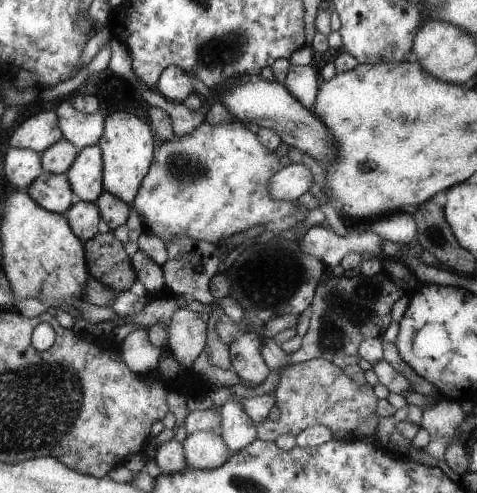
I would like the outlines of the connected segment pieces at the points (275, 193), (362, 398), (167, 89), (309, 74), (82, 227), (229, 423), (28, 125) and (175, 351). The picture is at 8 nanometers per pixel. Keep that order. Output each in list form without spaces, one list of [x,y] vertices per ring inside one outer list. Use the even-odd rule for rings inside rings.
[[[292,162],[271,179],[271,195],[275,199],[296,201],[310,190],[313,182],[308,166]]]
[[[316,357],[296,364],[286,365],[280,371],[280,379],[275,388],[275,404],[280,410],[280,420],[272,424],[268,432],[258,432],[263,441],[276,441],[278,436],[288,434],[300,435],[305,428],[322,425],[333,433],[352,434],[358,425],[368,418],[377,416],[378,398],[372,392],[372,386],[358,384],[338,365],[323,357]]]
[[[166,67],[156,84],[156,92],[169,101],[182,103],[190,94],[195,93],[193,78],[181,68]]]
[[[290,65],[285,87],[298,99],[305,107],[312,110],[316,95],[322,83],[319,70],[312,65]]]
[[[78,201],[73,207],[64,214],[68,217],[69,224],[73,232],[86,242],[94,238],[98,232],[98,224],[100,224],[100,213],[95,203],[87,203]]]
[[[237,396],[230,397],[219,408],[223,426],[221,437],[230,449],[231,454],[252,444],[256,438],[256,424]]]
[[[48,110],[26,118],[4,144],[9,148],[30,149],[40,154],[63,138],[57,113]]]
[[[184,307],[172,315],[166,343],[182,370],[192,370],[194,360],[205,349],[206,325],[198,313]]]

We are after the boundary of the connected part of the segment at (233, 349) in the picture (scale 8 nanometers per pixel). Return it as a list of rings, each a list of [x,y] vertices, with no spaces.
[[[248,332],[229,345],[231,372],[254,388],[260,386],[271,372],[260,354],[261,343],[254,332]]]

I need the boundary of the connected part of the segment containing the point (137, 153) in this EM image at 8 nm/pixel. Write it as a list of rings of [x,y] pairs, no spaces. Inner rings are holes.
[[[121,110],[105,115],[105,129],[98,142],[104,155],[105,190],[129,205],[136,198],[146,173],[156,158],[153,130],[150,127],[138,116],[128,114],[128,111]]]

